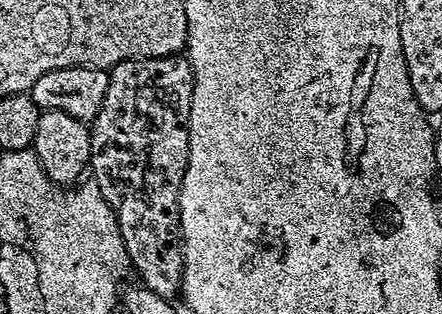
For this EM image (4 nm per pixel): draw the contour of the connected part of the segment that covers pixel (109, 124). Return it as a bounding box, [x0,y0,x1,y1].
[89,54,193,297]

